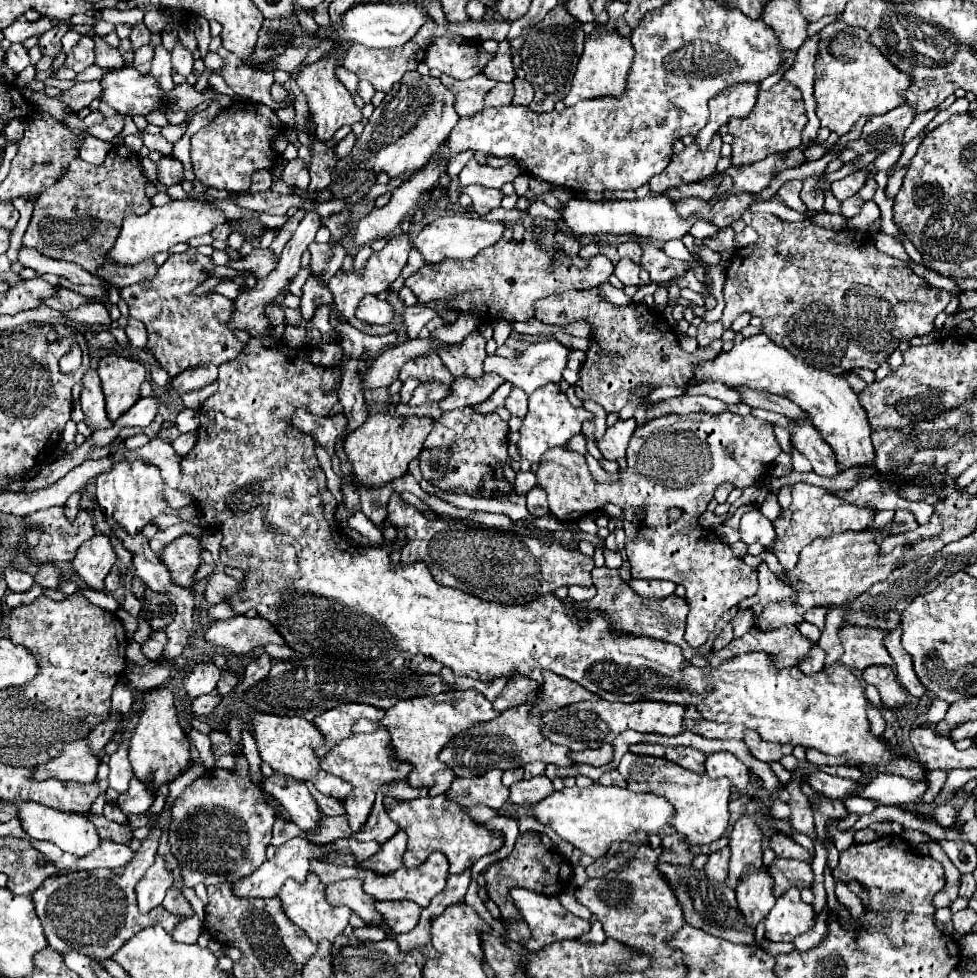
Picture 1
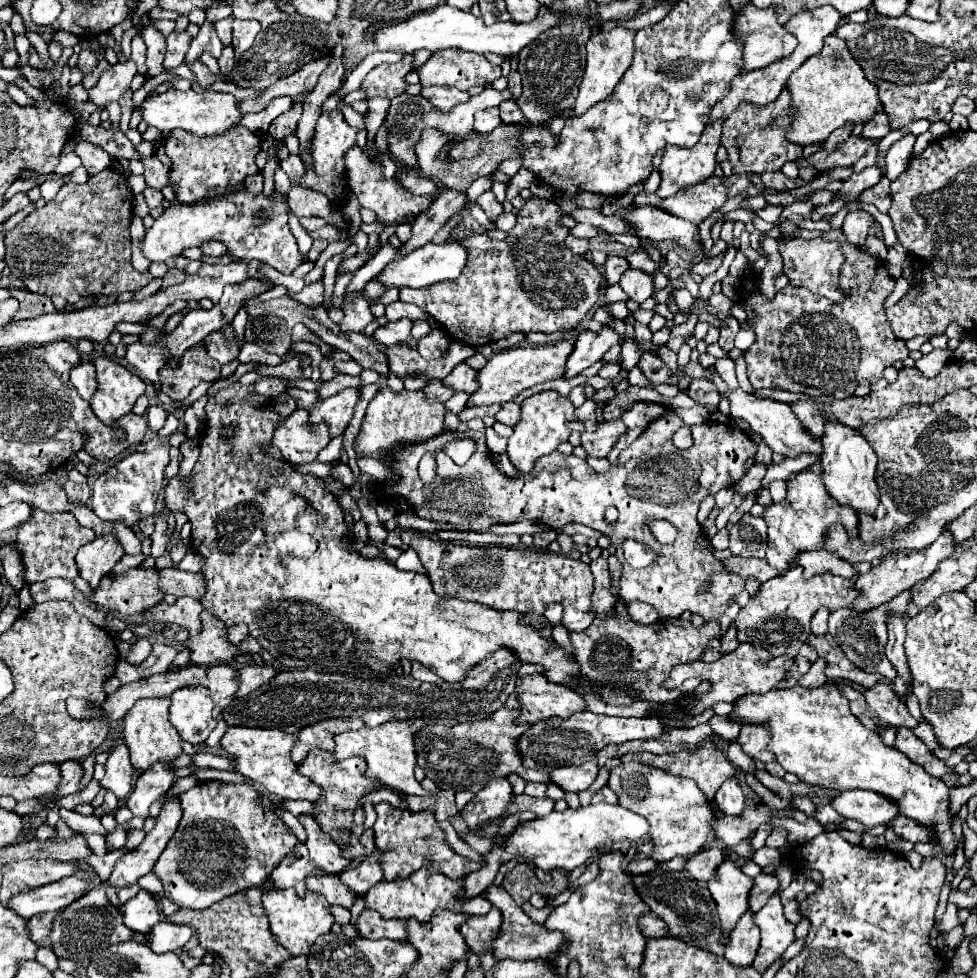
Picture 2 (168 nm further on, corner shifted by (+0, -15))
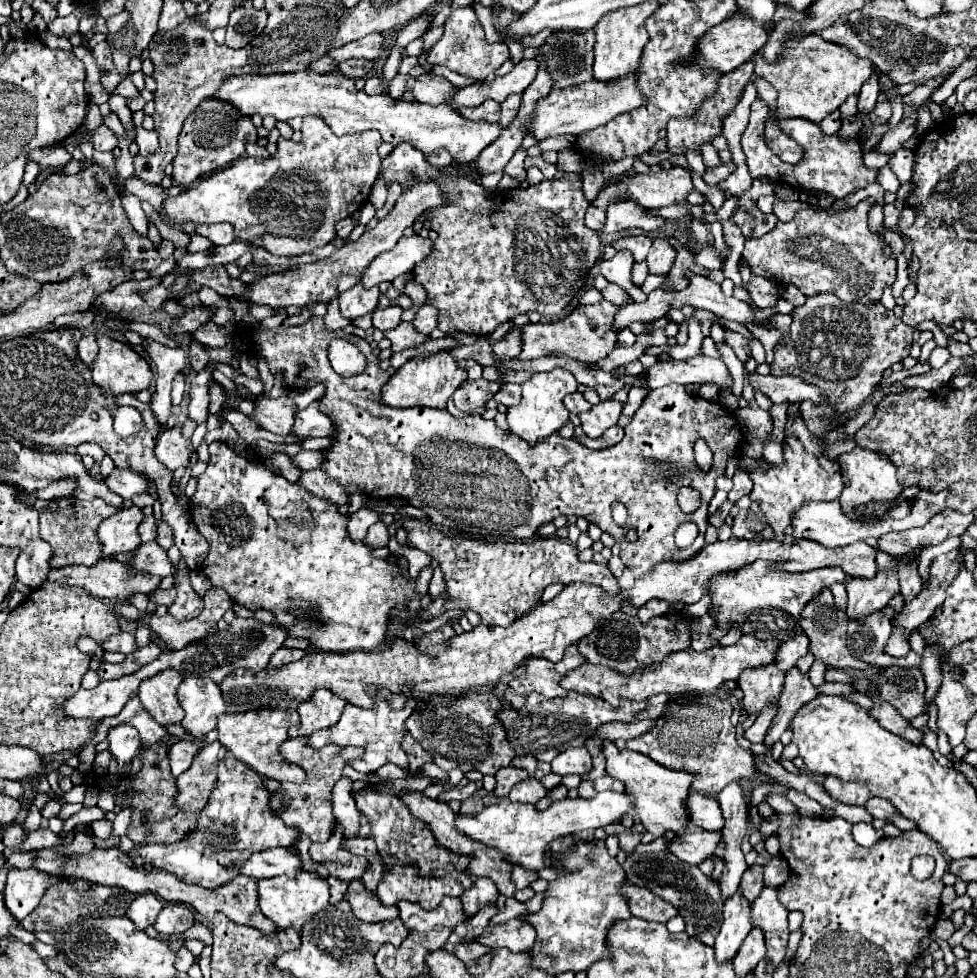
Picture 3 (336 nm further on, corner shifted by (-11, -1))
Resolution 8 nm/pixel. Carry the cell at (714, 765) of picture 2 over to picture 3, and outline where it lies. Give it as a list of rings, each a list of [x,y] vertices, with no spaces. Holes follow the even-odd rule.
[[[706,694],[706,698],[676,700],[674,708],[666,710],[658,718],[658,724],[652,732],[626,742],[626,748],[642,752],[666,768],[694,772],[696,782],[692,790],[714,798],[732,780],[756,776],[754,758],[750,752],[738,746],[736,728],[732,726],[730,716],[732,716],[730,702],[714,694]]]

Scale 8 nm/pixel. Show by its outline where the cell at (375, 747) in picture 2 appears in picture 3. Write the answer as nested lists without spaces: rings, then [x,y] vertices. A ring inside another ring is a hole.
[[[389,694],[389,698],[382,700],[376,698],[374,708],[366,710],[354,704],[348,704],[340,722],[332,728],[319,730],[307,737],[307,742],[314,748],[322,748],[325,745],[336,744],[336,746],[362,746],[366,750],[364,758],[350,762],[350,766],[359,772],[372,772],[378,768],[392,762],[404,770],[408,770],[408,758],[406,752],[402,750],[402,738],[406,736],[406,720],[416,708],[417,700],[406,697],[402,694]]]

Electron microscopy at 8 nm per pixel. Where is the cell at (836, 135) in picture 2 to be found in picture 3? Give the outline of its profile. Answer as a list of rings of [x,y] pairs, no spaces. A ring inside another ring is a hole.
[[[874,75],[870,77],[870,80],[866,82],[858,95],[857,108],[860,113],[870,113],[874,106],[878,102],[880,95],[880,85],[878,82],[878,76]]]

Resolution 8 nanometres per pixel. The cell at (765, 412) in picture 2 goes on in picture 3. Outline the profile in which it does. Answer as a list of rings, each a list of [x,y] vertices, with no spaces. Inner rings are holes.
[[[696,356],[696,358],[682,360],[682,362],[672,360],[672,362],[654,364],[648,370],[648,386],[646,388],[654,390],[654,388],[660,388],[660,386],[668,386],[668,384],[708,384],[708,382],[714,382],[716,386],[724,386],[724,384],[734,384],[734,378],[720,358]]]

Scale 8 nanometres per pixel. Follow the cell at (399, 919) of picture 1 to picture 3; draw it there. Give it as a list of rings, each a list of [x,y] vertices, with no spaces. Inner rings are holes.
[[[360,880],[350,882],[346,900],[352,904],[354,916],[360,918],[362,922],[378,922],[378,920],[394,920],[398,918],[398,908],[396,906],[382,906],[380,898],[364,888]]]

